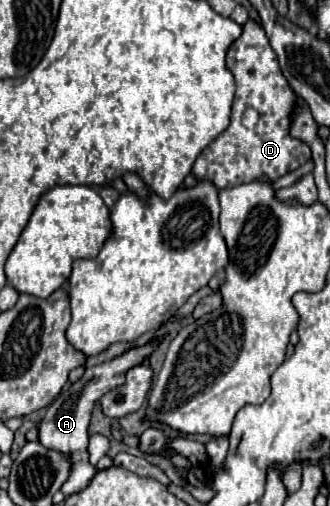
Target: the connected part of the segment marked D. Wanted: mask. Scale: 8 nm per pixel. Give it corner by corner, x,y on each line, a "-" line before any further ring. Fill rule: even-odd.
247,20
243,24
243,34
227,50
227,68
235,76
237,84
231,124
199,154
193,164
195,178
209,180
217,188
233,188
253,180
275,180
297,170
311,158
309,144
293,138
289,132
299,98
281,74
277,56
269,46
265,30
255,20
-
245,108
259,110
261,118
253,130
247,130
241,124

